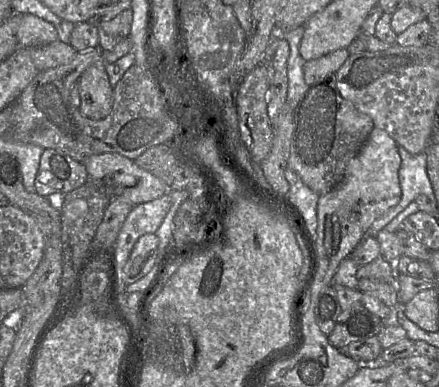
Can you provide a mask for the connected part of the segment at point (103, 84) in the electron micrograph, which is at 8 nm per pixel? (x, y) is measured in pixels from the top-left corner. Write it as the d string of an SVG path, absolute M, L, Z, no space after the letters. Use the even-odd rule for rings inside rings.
M95 61L79 77L80 113L92 120L101 120L113 106L113 87L105 70L105 62Z

